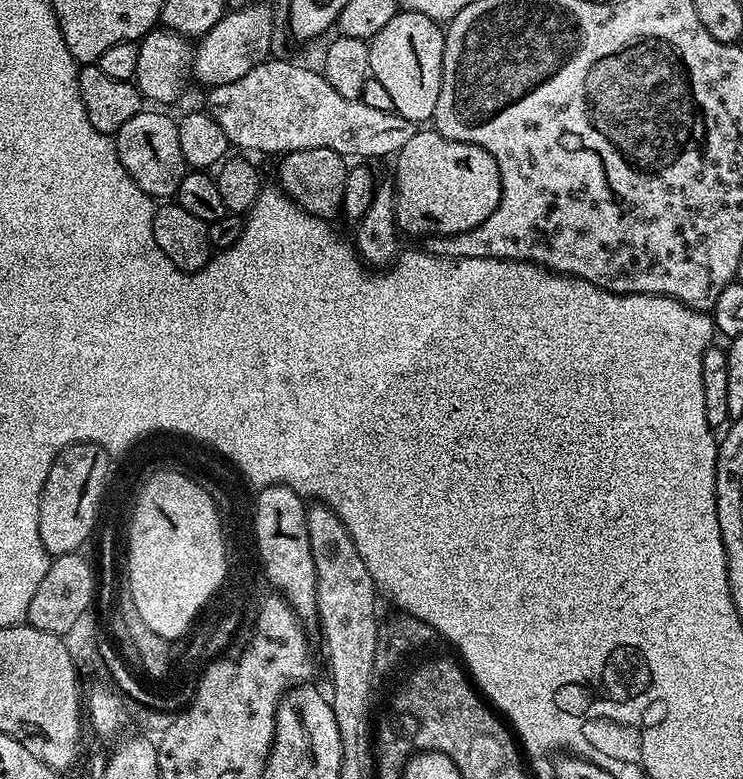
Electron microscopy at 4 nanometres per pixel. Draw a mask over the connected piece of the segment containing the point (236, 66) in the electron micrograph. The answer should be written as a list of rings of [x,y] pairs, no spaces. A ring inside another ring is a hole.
[[[249,3],[246,8],[237,8],[224,13],[218,26],[210,30],[195,45],[190,65],[191,75],[197,76],[207,86],[234,82],[246,74],[254,65],[269,59],[272,48],[272,35],[276,32],[276,20],[264,4]]]

